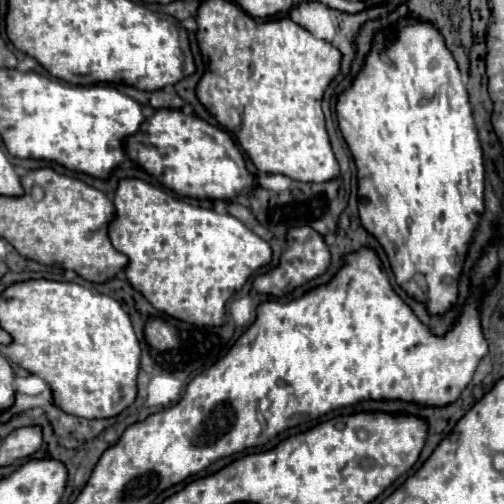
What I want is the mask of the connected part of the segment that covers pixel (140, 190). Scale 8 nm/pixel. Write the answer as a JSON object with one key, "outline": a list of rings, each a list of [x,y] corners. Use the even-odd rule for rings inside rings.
{"outline":[[[120,180],[116,196],[116,218],[108,226],[114,248],[130,258],[126,276],[130,284],[146,296],[146,300],[172,318],[196,326],[222,326],[226,320],[226,302],[242,290],[246,280],[272,262],[272,248],[248,226],[230,214],[218,214],[200,206],[192,206],[180,198],[168,196],[164,190],[138,180]]]}

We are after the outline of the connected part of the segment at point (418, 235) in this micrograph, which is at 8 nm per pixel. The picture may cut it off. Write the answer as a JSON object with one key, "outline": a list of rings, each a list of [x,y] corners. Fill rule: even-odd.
{"outline":[[[412,18],[400,20],[396,42],[392,42],[392,44],[376,42],[374,44],[370,56],[366,58],[366,66],[356,76],[352,88],[348,88],[346,92],[342,92],[338,96],[336,114],[338,114],[340,132],[358,166],[358,210],[360,210],[362,226],[384,248],[388,262],[392,266],[392,272],[394,272],[396,284],[406,294],[410,294],[416,302],[422,302],[430,314],[444,314],[444,312],[452,310],[452,306],[458,302],[458,278],[462,274],[468,246],[478,230],[480,214],[484,210],[484,162],[482,162],[482,148],[480,148],[480,140],[478,140],[474,118],[472,118],[472,108],[468,102],[468,92],[466,92],[466,86],[462,84],[460,70],[458,70],[450,50],[444,44],[442,34],[428,22],[420,22],[420,20],[412,20]]]}

